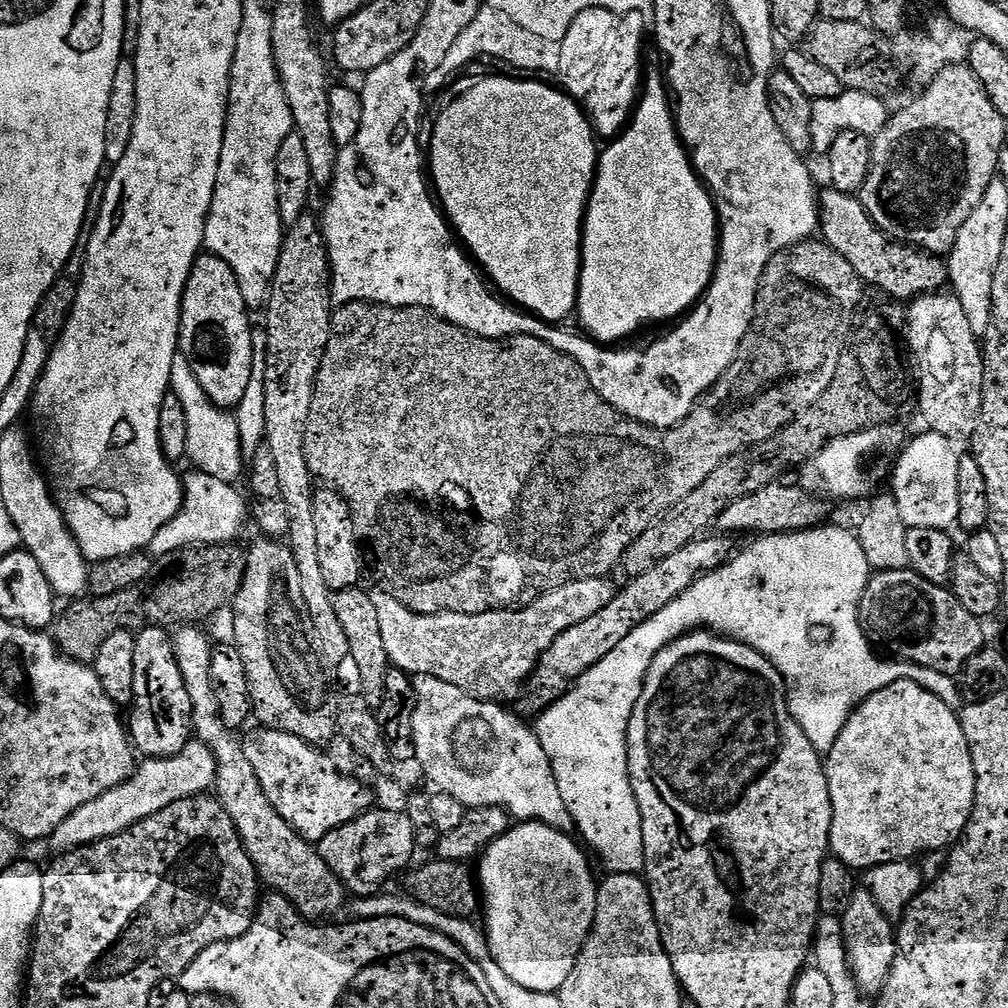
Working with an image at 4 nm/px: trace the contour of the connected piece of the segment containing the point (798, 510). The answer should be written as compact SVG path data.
M779 482L740 498L717 518L715 527L721 533L756 532L755 534L779 534L781 532L806 532L825 523L828 508L816 496L804 488L791 488L788 482Z

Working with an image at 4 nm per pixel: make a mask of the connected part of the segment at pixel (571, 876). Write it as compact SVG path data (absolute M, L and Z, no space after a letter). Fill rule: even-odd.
M520 822L517 823L515 826L509 828L508 833L505 834L505 836L499 836L497 840L495 840L494 843L491 844L491 846L486 849L486 851L483 853L482 859L479 861L480 864L480 876L478 872L478 880L479 883L482 885L482 896L483 899L486 901L486 912L488 908L488 932L490 935L492 935L492 940L494 943L496 943L496 948L498 951L500 951L499 959L502 961L503 967L506 969L506 972L508 975L512 978L513 981L516 982L517 985L521 989L523 988L529 988L527 991L532 994L556 994L559 993L561 990L571 981L577 967L578 967L578 961L576 959L580 956L580 951L584 948L584 943L588 940L588 935L592 932L592 923L596 920L596 876L594 873L592 873L592 868L590 865L588 865L588 856L586 853L583 852L582 849L579 848L578 845L575 844L574 841L571 840L570 837L568 837L569 833L567 831L558 829L556 827L553 827L550 824L541 824L539 822Z

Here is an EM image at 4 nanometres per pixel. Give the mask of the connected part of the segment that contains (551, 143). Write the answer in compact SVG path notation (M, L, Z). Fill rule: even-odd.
M499 74L481 79L481 84L474 85L465 96L458 97L441 116L439 114L435 117L431 143L431 156L436 160L436 179L433 182L438 188L439 203L458 231L467 251L475 250L480 252L480 256L484 256L482 268L492 268L492 272L496 272L496 280L500 280L500 284L504 284L504 288L508 288L512 296L520 296L524 304L540 308L544 316L564 316L564 312L572 308L572 292L576 292L576 244L586 244L586 237L580 232L580 208L590 206L590 197L598 180L602 152L599 147L596 149L596 136L592 133L593 121L567 91L559 87L551 88L548 84L539 84L536 80L514 79L509 75Z

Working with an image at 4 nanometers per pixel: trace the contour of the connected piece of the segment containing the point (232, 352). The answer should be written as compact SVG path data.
M207 254L201 255L199 259L197 259L193 270L192 270L192 278L190 281L190 304L196 307L196 352L200 355L200 365L195 365L194 371L196 374L196 378L201 386L204 388L205 393L208 397L211 397L216 404L223 406L225 409L232 410L235 404L240 404L244 400L244 395L247 394L248 391L252 388L252 367L256 364L256 340L252 337L252 320L248 317L248 304L244 301L244 289L242 287L241 280L236 276L235 270L227 264L226 261L221 260L218 255L211 254L211 256L207 256Z

